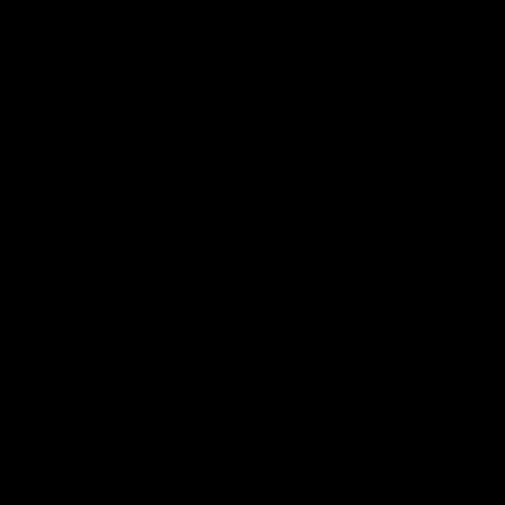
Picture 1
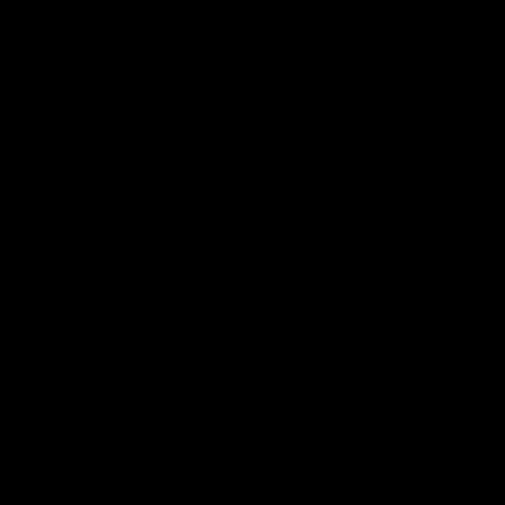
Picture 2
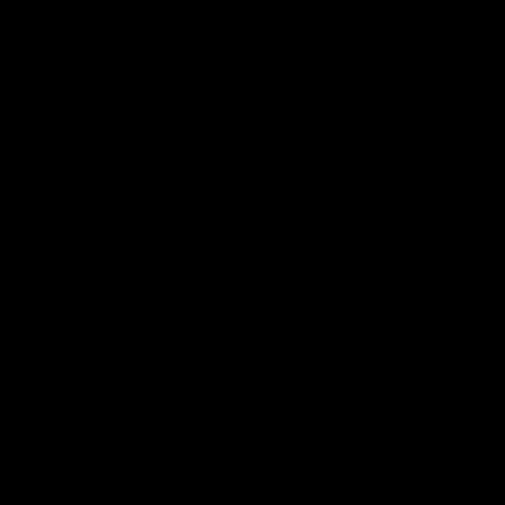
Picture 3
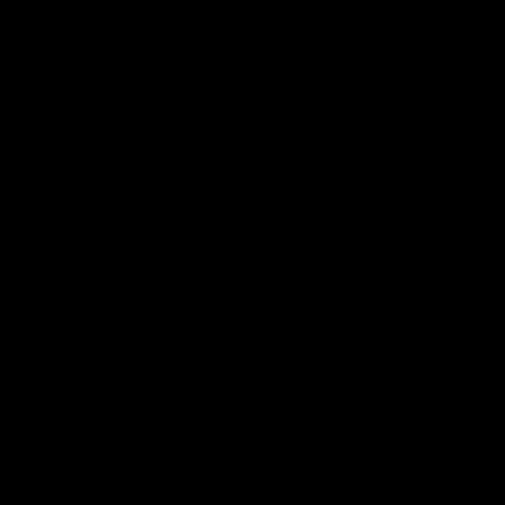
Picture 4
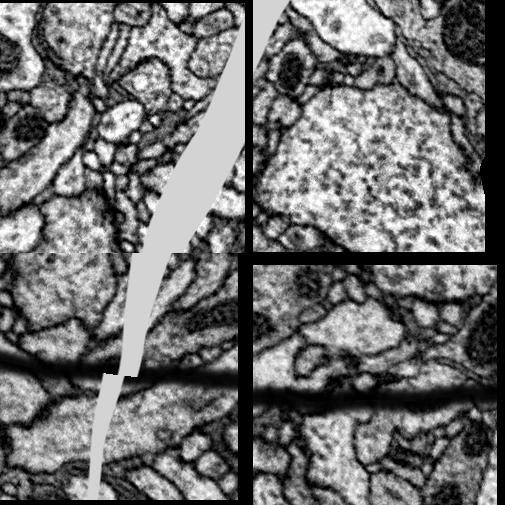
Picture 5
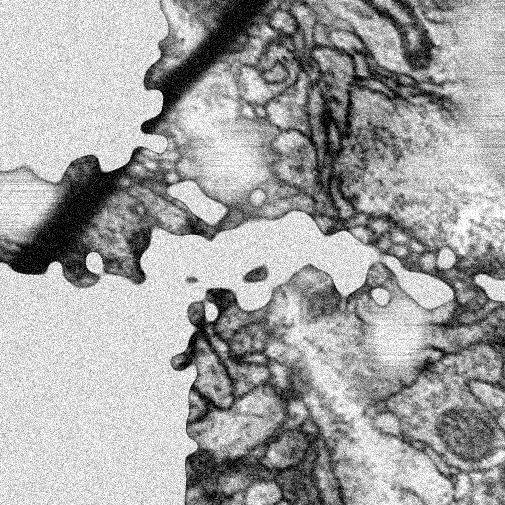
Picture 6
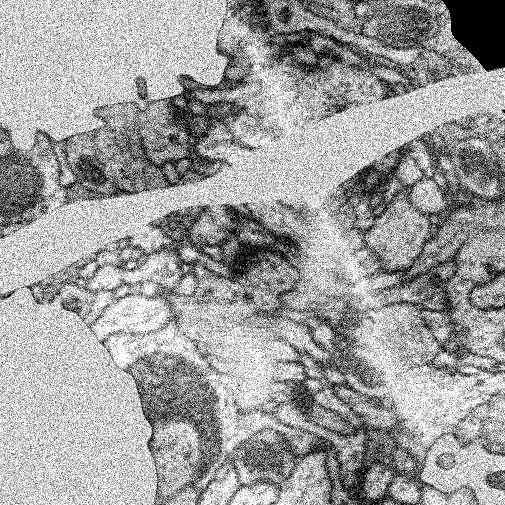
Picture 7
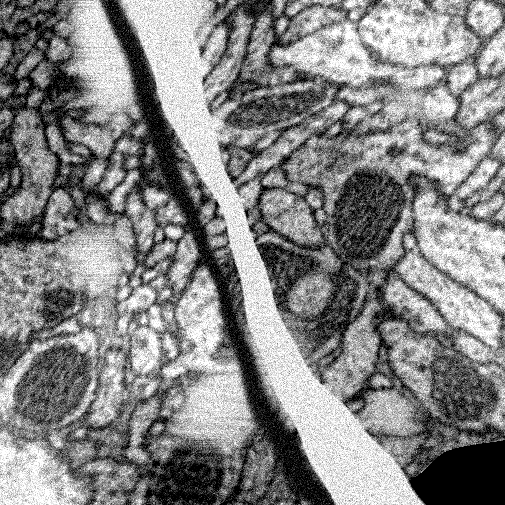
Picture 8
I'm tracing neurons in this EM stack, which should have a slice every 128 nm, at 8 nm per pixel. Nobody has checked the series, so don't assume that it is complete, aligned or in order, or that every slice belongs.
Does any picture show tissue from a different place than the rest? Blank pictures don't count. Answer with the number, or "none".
none

